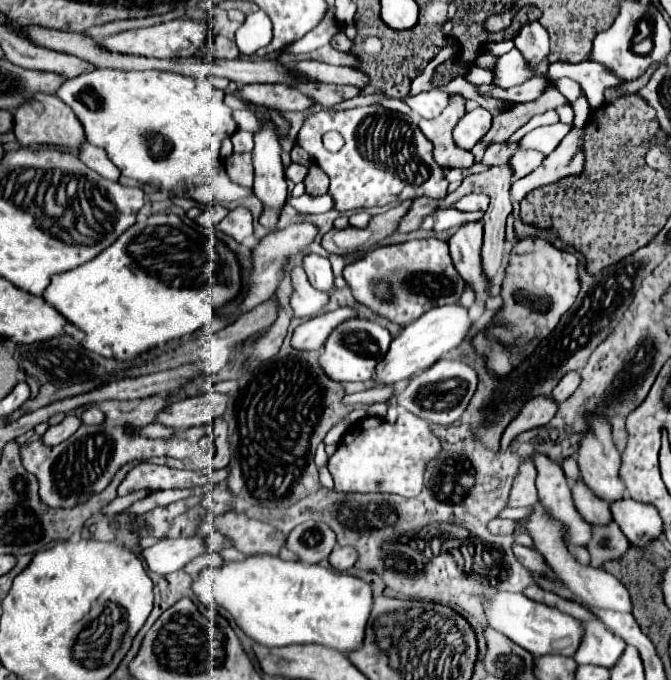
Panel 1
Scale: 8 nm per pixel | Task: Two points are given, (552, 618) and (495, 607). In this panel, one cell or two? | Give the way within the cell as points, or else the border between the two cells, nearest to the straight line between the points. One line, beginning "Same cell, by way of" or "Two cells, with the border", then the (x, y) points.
Same cell, by way of (551, 617), (536, 621)

